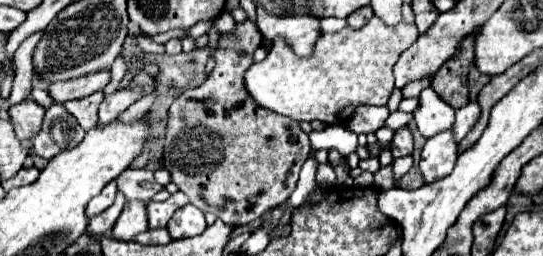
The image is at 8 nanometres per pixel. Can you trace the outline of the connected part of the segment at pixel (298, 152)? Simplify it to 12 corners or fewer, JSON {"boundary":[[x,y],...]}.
{"boundary":[[221,34],[169,108],[163,162],[189,202],[247,226],[311,152],[243,84],[263,34]]}

